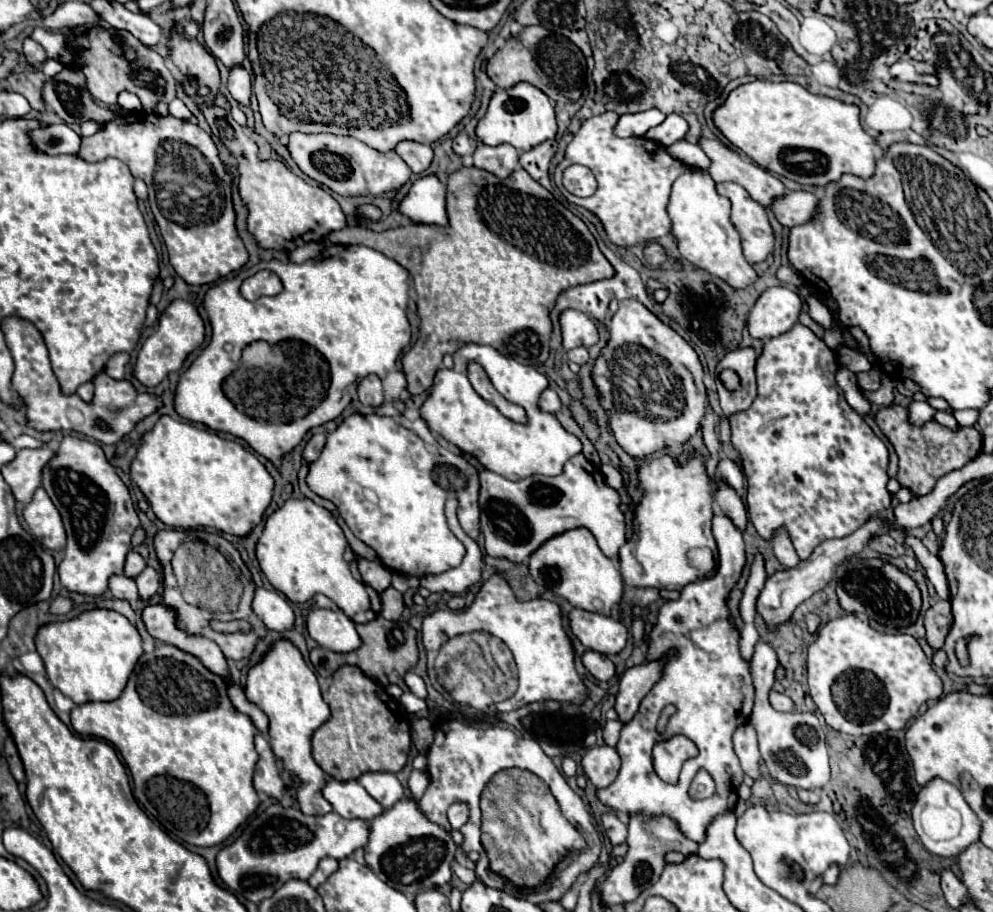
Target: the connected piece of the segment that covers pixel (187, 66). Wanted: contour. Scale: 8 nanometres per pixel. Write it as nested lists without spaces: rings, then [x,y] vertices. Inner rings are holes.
[[[173,31],[171,41],[171,61],[177,65],[183,77],[193,77],[199,85],[209,89],[209,97],[215,99],[219,95],[219,69],[211,53],[201,47],[195,39],[185,39],[181,33]]]

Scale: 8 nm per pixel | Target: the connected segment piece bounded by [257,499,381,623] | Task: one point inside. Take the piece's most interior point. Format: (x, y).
(301, 550)

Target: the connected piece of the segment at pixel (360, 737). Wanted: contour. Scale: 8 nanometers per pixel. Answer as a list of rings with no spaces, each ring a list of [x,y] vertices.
[[[345,665],[335,671],[323,699],[331,707],[331,719],[313,733],[313,759],[329,777],[347,781],[369,771],[397,773],[403,769],[411,749],[409,717],[383,685],[369,679],[359,667]]]

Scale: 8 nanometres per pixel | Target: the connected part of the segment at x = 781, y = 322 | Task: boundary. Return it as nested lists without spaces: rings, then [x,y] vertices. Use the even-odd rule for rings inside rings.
[[[771,287],[749,313],[747,329],[751,337],[771,339],[789,331],[803,309],[803,299],[789,287]]]

